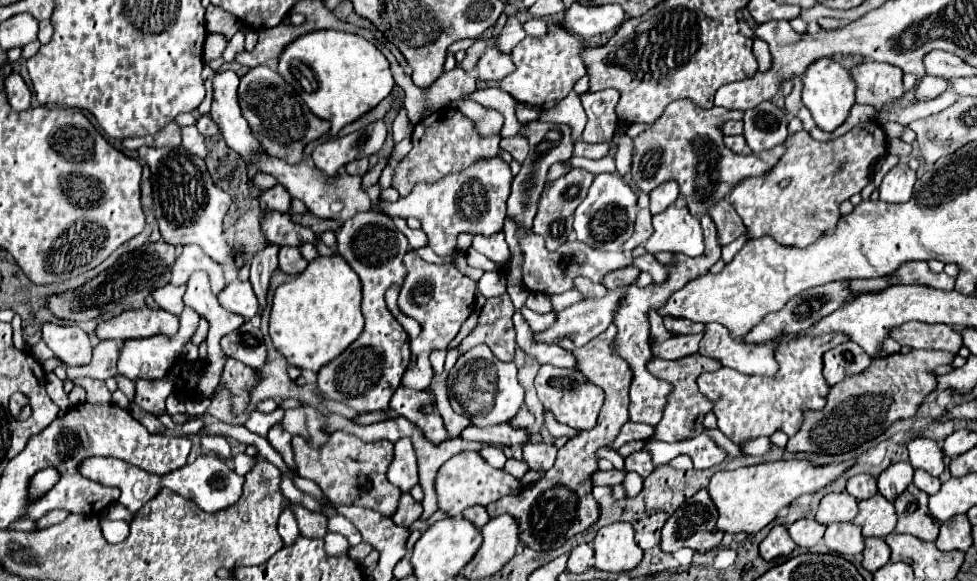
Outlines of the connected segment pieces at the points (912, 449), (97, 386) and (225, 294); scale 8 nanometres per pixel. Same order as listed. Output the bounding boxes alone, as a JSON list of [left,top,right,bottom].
[[908,438,944,476],[74,378,110,404],[218,280,258,320]]

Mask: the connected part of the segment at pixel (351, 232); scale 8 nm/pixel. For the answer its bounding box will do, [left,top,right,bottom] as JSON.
[318,212,410,412]

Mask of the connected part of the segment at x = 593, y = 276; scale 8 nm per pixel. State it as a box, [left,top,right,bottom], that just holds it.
[516,228,632,294]

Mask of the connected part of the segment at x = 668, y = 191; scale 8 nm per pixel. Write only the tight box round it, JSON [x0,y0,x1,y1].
[650,182,680,214]

